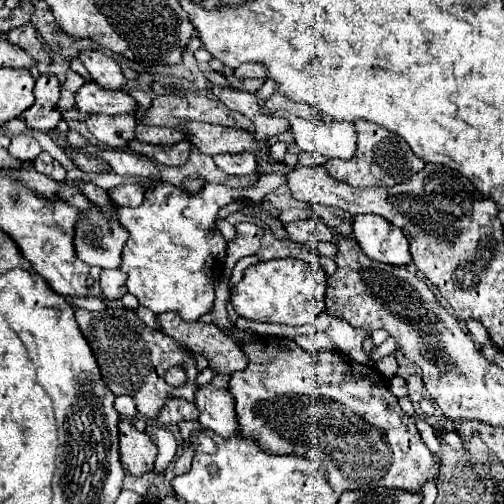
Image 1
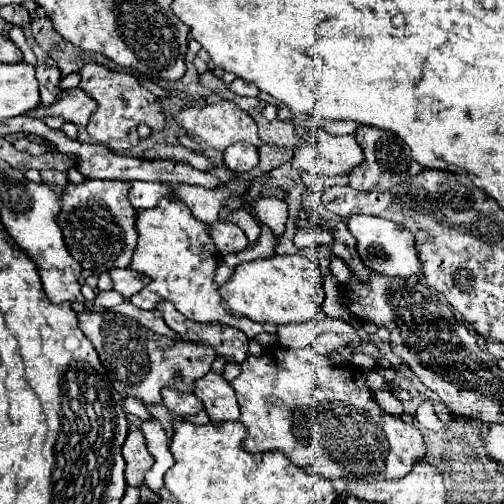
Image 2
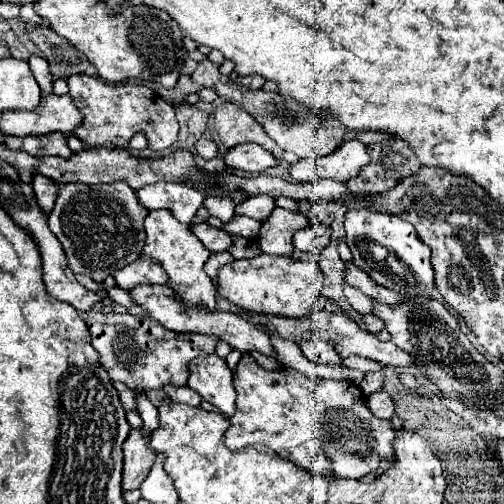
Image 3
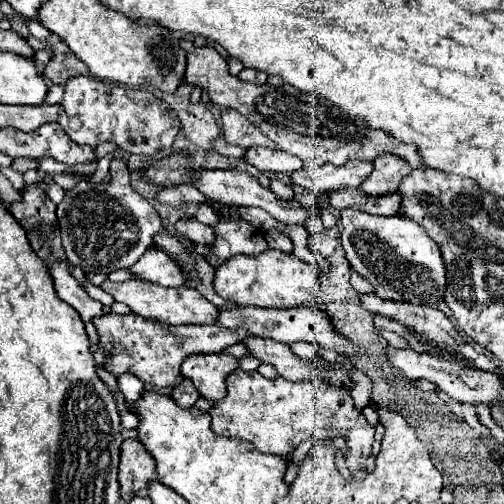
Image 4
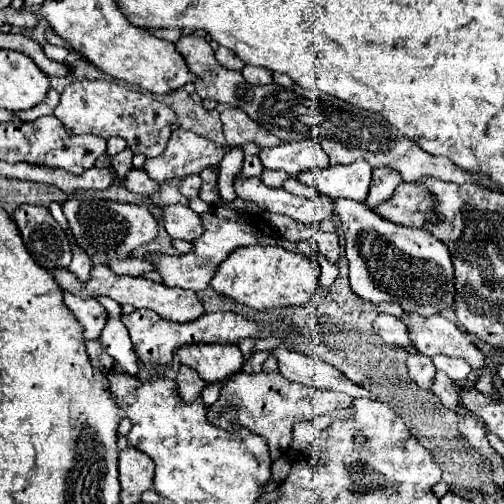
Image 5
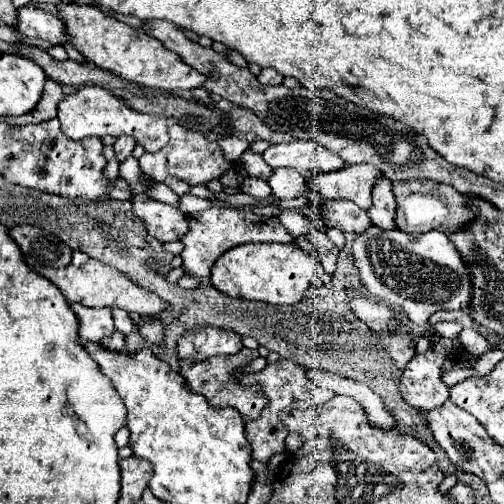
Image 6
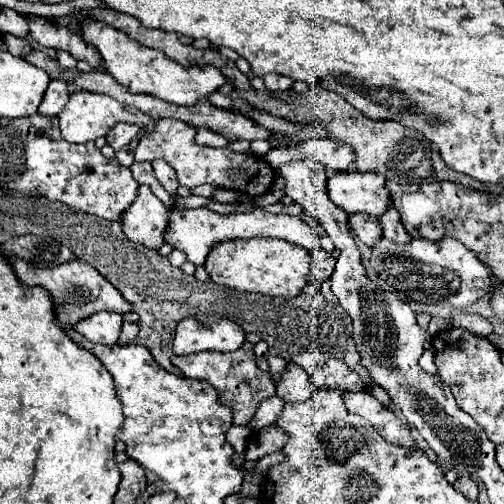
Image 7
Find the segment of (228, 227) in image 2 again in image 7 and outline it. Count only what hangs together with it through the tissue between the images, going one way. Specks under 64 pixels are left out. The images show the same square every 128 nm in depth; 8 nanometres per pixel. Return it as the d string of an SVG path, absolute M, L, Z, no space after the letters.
M148 186L138 188L136 200L122 216L124 234L130 240L154 250L158 250L164 244L164 232L168 228L168 220L170 220L170 208L166 208L164 202L156 198Z

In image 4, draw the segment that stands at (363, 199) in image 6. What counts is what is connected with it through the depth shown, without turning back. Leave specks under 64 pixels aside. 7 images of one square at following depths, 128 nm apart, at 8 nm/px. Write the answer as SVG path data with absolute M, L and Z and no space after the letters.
M348 160L348 164L332 166L304 166L290 174L292 182L298 186L304 186L312 192L326 192L326 190L338 190L342 186L358 188L372 172L372 162L364 160Z

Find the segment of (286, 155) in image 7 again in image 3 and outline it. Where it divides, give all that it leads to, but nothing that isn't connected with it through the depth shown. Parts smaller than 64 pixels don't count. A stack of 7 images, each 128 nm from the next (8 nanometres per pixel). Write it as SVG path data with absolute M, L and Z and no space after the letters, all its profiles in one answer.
M238 144L236 148L230 148L224 156L226 166L248 170L248 172L262 172L276 164L276 158L264 150L258 144Z

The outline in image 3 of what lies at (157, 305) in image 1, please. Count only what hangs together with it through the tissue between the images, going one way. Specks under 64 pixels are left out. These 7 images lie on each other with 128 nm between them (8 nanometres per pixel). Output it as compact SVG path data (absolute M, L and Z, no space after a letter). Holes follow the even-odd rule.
M150 210L144 220L146 244L142 256L156 260L168 274L168 286L180 296L182 304L188 308L204 308L206 312L216 312L216 286L204 272L204 264L212 256L208 248L192 234L190 226L180 224L168 210ZM268 334L268 338L272 340L272 348L276 352L276 360L282 366L296 368L302 374L312 376L312 378L348 378L348 380L352 380L356 384L360 384L364 380L364 372L360 372L360 370L352 370L352 368L330 368L330 366L320 366L320 364L310 362L304 356L304 352L300 350L298 342L280 340L280 336L272 336L272 334Z

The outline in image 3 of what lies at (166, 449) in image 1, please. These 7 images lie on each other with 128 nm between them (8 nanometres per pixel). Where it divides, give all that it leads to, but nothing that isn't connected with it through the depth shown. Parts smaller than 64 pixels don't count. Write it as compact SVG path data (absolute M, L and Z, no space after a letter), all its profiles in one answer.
M115 382L113 386L118 391L124 409L137 412L135 392L121 382Z

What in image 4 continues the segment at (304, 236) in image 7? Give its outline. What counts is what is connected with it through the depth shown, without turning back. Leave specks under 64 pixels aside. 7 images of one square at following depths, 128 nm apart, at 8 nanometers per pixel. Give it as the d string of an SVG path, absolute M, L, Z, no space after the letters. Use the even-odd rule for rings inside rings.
M220 216L220 222L214 226L214 232L216 242L210 246L212 256L208 258L208 262L216 268L236 254L256 256L268 248L264 232L242 218L226 220L224 216ZM148 248L142 254L142 258L136 264L132 264L128 270L138 280L152 278L150 282L156 282L162 286L182 286L184 284L182 270L176 266L176 262L170 256L166 256L158 248Z

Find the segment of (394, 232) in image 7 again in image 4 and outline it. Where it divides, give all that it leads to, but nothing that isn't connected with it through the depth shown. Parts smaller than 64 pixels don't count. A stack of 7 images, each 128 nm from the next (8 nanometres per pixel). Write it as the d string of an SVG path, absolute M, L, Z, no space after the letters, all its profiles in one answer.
M384 152L374 160L374 170L368 176L368 180L364 180L364 184L360 184L360 190L370 196L392 194L398 190L400 180L410 172L412 172L412 168L408 168L408 164L404 164L404 160Z

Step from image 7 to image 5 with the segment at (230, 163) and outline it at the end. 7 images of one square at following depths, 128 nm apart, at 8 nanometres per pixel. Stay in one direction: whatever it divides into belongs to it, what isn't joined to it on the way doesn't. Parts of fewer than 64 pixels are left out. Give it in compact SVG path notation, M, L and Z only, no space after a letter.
M178 128L172 132L166 150L156 158L146 160L144 170L152 180L162 182L176 176L200 174L208 166L218 166L224 154L226 150L222 146Z

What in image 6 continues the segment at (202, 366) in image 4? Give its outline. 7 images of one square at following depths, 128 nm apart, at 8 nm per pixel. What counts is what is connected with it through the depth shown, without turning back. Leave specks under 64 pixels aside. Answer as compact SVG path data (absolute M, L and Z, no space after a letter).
M194 328L178 340L178 356L190 360L208 360L212 356L232 356L242 350L242 338L220 328Z

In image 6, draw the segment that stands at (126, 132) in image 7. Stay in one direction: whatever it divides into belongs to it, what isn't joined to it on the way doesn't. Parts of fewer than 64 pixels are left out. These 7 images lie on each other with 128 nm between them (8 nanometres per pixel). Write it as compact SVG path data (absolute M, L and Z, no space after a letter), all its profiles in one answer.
M120 136L114 144L114 152L116 152L116 160L118 162L124 162L124 158L132 156L132 150L134 150L136 142L130 138L130 136Z

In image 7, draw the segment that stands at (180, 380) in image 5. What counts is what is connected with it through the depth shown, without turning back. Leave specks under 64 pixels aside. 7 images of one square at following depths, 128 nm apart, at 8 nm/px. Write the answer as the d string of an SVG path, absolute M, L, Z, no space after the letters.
M244 342L244 346L236 352L200 352L200 354L188 354L188 356L172 356L172 364L186 376L186 378L200 378L200 380L208 380L226 400L226 404L230 404L230 408L234 410L234 424L248 424L260 402L274 396L276 388L274 388L274 380L270 376L270 372L262 372L256 366L256 356L254 356L254 346L250 342Z

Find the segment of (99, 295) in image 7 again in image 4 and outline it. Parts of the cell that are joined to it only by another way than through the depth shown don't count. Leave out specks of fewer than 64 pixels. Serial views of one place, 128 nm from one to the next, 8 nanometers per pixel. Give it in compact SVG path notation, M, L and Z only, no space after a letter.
M104 280L102 290L110 292L114 296L114 300L128 304L134 314L144 316L144 318L152 318L152 320L160 320L160 322L172 324L172 326L178 326L178 324L216 324L218 314L220 314L214 304L210 304L198 290L188 288L188 286L164 288L160 284L152 284L152 282L144 282L144 280L126 280L120 284Z

